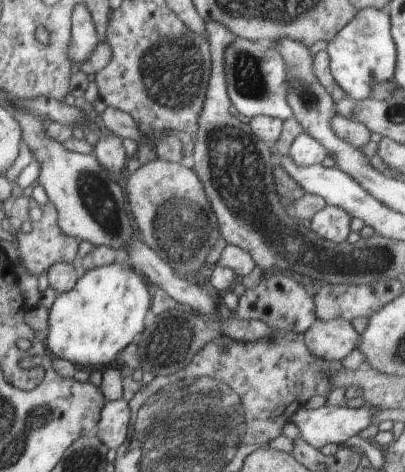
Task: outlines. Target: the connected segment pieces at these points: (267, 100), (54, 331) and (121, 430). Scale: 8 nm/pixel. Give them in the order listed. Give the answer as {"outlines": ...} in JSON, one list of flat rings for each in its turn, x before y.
{"outlines":[[[237,37,224,55,227,91,232,106,244,116,266,115,282,121,294,117,287,103,285,62,276,46]],[[120,260,84,272,70,292,57,295,49,309,48,336,44,342,56,357,66,359,71,363,82,364,82,366,109,365,118,358,118,353,122,352,145,328,144,316,146,316,148,308,151,308,147,283,142,274]],[[122,398,108,401,103,406,95,433,108,449,117,449,121,444,124,444,131,427,130,405]]]}

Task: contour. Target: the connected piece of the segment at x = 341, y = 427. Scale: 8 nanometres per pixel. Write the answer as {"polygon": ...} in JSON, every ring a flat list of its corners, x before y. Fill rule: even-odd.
{"polygon":[[368,403,359,408,328,404,315,410,301,407,291,421,300,429,301,438,316,449,328,443,341,447,348,438,368,428,378,410]]}

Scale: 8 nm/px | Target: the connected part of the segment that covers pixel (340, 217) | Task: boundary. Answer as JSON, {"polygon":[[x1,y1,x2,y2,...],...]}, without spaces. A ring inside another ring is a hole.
{"polygon":[[327,204,312,215,309,229,320,238,340,244,346,241,351,232,350,223,351,216,346,211]]}

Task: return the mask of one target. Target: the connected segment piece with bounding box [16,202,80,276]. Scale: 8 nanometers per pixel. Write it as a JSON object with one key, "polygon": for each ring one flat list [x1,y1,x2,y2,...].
{"polygon":[[48,202,41,206,42,217,32,222,33,229,16,232,20,248,20,263,35,276,54,263,76,263,80,240,62,232,58,210]]}

